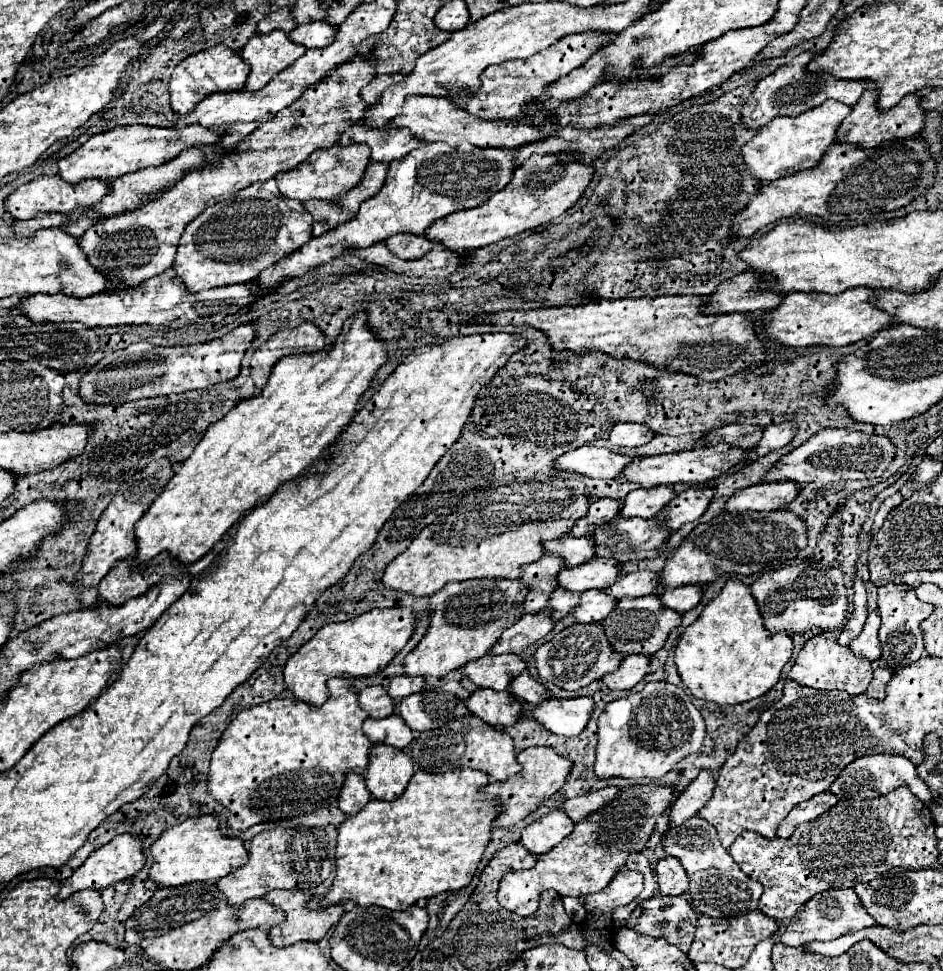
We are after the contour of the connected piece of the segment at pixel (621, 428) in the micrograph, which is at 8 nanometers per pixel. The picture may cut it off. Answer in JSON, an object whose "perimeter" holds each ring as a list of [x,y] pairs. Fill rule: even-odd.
{"perimeter":[[[619,422],[613,426],[609,440],[617,446],[639,446],[639,444],[647,444],[651,438],[655,436],[655,432],[645,426],[645,424],[635,424],[635,422]]]}

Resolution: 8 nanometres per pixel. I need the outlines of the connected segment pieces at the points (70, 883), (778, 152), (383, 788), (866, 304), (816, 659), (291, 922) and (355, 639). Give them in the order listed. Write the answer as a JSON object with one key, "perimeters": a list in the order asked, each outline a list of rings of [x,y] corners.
{"perimeters":[[[[121,834],[121,836],[115,836],[109,844],[101,846],[99,850],[95,850],[85,862],[81,868],[77,868],[73,872],[73,876],[69,876],[61,890],[59,890],[59,898],[69,898],[73,892],[79,892],[79,890],[85,890],[85,888],[91,888],[91,890],[103,890],[119,880],[129,880],[133,878],[141,868],[145,866],[145,854],[143,854],[143,846],[141,846],[141,840],[133,834]]],[[[827,100],[825,104],[813,108],[797,118],[787,118],[787,116],[775,118],[767,126],[759,128],[757,134],[747,144],[743,144],[741,154],[743,154],[747,172],[753,178],[757,178],[759,182],[767,184],[777,178],[813,168],[823,158],[827,148],[833,144],[833,136],[839,128],[841,120],[849,112],[851,112],[851,108],[847,104],[837,102],[837,100]]],[[[375,744],[371,748],[365,782],[373,798],[387,802],[397,800],[413,774],[413,762],[403,750],[389,744]]],[[[851,288],[843,294],[787,294],[779,308],[771,310],[765,318],[765,332],[771,340],[785,346],[849,346],[859,340],[871,338],[883,328],[893,326],[893,316],[873,306],[869,300],[875,290]]],[[[823,634],[811,638],[803,650],[799,652],[793,668],[789,670],[789,678],[799,682],[801,686],[817,688],[817,690],[847,690],[849,694],[863,694],[873,678],[873,666],[869,660],[861,660],[853,656],[853,652],[845,646],[839,646],[837,640],[825,638]]],[[[277,890],[277,892],[269,892],[269,896],[265,896],[265,900],[269,900],[271,904],[279,906],[287,918],[285,922],[281,922],[277,928],[271,928],[269,930],[269,936],[273,940],[273,944],[277,948],[281,946],[291,946],[299,940],[313,940],[313,942],[319,942],[329,930],[333,924],[339,922],[339,918],[345,914],[343,906],[341,904],[333,904],[333,906],[327,906],[327,908],[317,908],[317,910],[311,910],[307,904],[311,900],[311,894],[305,894],[301,890]]],[[[411,608],[369,610],[349,622],[329,624],[321,628],[309,642],[305,642],[283,668],[287,690],[299,700],[321,706],[329,698],[327,680],[333,676],[361,678],[383,670],[397,652],[405,648],[415,630],[415,612]]]]}

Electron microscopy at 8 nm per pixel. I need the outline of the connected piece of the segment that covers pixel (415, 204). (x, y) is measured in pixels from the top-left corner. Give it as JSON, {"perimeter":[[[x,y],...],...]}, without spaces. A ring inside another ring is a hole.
{"perimeter":[[[445,142],[421,144],[421,148],[413,150],[405,158],[391,162],[385,186],[377,196],[361,204],[357,218],[341,224],[337,230],[321,234],[319,238],[311,238],[301,248],[301,252],[295,252],[293,256],[289,256],[289,260],[277,264],[277,268],[261,272],[257,284],[279,286],[285,280],[303,276],[313,266],[329,262],[345,250],[367,248],[369,244],[387,240],[395,234],[423,234],[429,224],[443,216],[449,216],[457,210],[481,206],[511,182],[515,172],[513,156],[515,150],[509,148],[477,148],[473,144],[449,146]],[[415,156],[423,156],[423,160]]]}

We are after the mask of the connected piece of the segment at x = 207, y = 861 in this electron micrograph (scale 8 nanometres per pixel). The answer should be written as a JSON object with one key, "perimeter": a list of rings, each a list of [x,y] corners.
{"perimeter":[[[195,816],[177,824],[161,834],[151,846],[153,866],[149,878],[159,886],[181,886],[187,882],[203,880],[213,882],[243,866],[249,860],[245,842],[239,838],[229,838],[221,834],[219,822],[213,816]]]}

